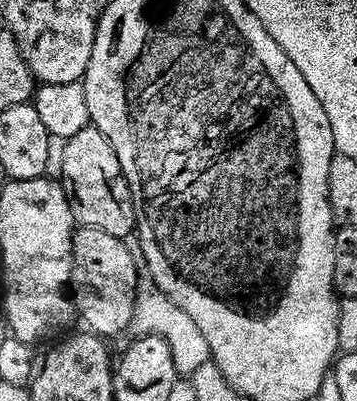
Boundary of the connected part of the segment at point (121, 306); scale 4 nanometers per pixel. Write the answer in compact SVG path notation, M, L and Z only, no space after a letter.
M79 227L71 242L69 287L73 292L73 307L78 318L80 315L91 326L88 328L100 337L119 335L131 327L141 271L135 268L135 259L127 245L124 240L92 227Z

